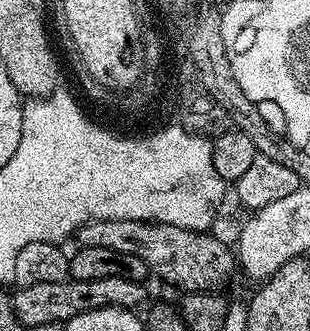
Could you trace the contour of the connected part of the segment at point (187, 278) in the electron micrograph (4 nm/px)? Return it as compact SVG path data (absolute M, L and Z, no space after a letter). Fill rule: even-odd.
M94 219L77 230L75 240L82 247L107 248L117 254L139 258L147 264L150 273L186 293L202 293L236 271L236 255L212 233L179 228L165 222L141 222L131 220Z

